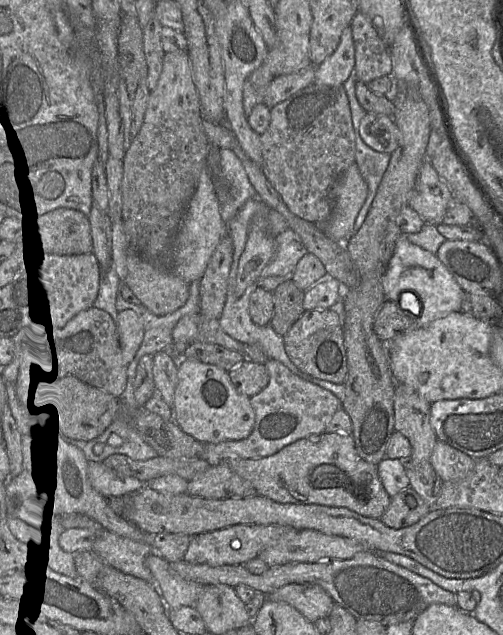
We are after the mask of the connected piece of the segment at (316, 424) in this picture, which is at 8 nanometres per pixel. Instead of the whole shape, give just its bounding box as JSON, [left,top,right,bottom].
[200,359,342,464]

